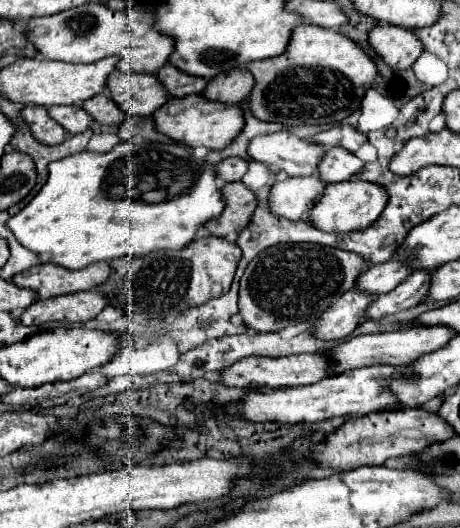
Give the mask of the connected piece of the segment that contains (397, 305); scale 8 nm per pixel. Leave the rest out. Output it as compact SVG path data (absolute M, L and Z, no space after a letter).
M414 271L390 293L378 295L378 299L366 309L366 319L380 319L388 313L398 313L428 299L428 283L432 271Z

